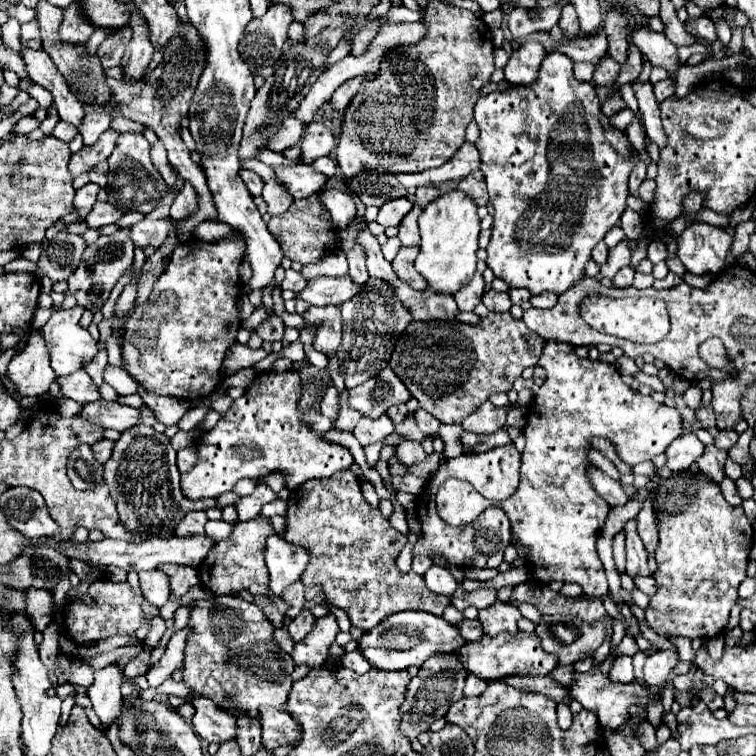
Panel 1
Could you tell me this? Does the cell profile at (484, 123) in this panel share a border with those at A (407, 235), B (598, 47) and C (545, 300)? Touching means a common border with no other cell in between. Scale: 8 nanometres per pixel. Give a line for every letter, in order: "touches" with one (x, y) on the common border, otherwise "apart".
A: apart
B: touches (564, 53)
C: touches (546, 292)

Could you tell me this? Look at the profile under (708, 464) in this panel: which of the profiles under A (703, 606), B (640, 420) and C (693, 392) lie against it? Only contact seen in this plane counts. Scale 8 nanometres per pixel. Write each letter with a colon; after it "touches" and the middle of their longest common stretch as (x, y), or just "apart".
A: touches (707, 478)
B: apart
C: apart

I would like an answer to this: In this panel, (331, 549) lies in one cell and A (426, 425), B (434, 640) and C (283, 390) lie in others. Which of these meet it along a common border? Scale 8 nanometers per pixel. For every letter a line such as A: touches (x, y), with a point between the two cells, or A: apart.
A: apart
B: touches (403, 610)
C: touches (320, 478)

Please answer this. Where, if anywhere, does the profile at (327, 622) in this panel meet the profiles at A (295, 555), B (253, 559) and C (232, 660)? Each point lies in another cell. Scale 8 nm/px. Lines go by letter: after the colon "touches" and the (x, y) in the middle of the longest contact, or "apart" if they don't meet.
A: apart
B: apart
C: touches (292, 659)

